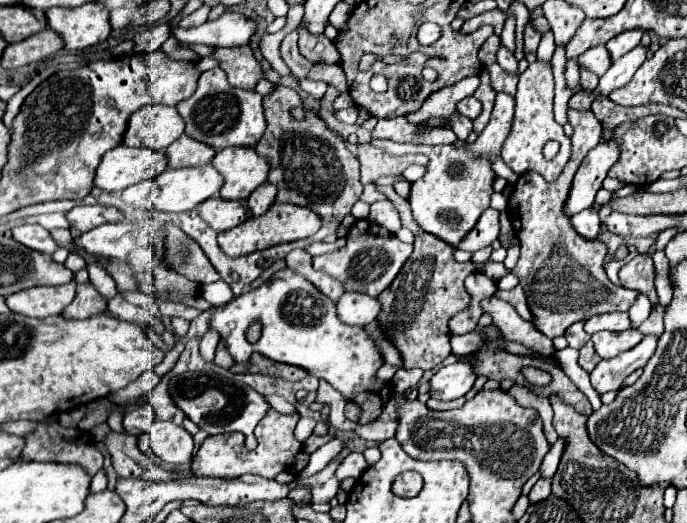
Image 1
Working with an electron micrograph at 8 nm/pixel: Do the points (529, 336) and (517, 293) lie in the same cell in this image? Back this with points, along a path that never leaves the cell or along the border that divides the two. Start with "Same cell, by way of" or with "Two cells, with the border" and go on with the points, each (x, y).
Two cells, with the border (494, 296), (513, 305), (515, 311), (520, 316), (529, 318)

